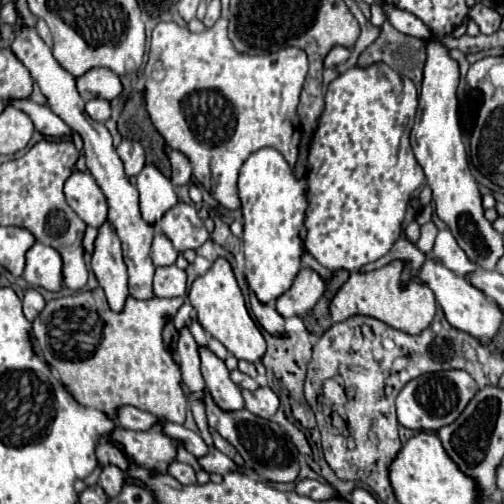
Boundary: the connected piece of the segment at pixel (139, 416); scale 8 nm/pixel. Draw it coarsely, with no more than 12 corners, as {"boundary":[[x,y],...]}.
{"boundary":[[120,405],[116,419],[120,427],[144,431],[156,417],[132,405]]}

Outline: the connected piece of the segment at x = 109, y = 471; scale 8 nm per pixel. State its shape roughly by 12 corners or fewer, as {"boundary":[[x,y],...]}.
{"boundary":[[104,467],[98,483],[114,499],[124,487],[124,473]]}

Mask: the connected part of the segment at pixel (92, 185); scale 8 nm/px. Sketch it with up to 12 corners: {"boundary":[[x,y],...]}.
{"boundary":[[90,173],[64,185],[68,205],[86,225],[106,223],[108,203]]}

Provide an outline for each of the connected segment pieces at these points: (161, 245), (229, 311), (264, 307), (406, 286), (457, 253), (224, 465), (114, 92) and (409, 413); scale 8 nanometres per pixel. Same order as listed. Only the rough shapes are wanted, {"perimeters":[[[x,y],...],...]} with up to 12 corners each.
{"perimeters":[[[156,233],[150,257],[156,267],[176,263],[178,253],[164,233]],[[226,259],[188,299],[198,321],[236,359],[256,363],[266,341]],[[250,291],[258,323],[272,335],[284,333],[282,315]],[[396,259],[350,273],[330,301],[338,323],[360,313],[406,333],[436,311],[428,285]],[[448,229],[438,233],[432,255],[456,275],[476,269]],[[216,449],[198,463],[220,475],[238,469],[230,457]],[[104,67],[76,79],[82,99],[112,101],[124,91]],[[466,371],[412,379],[396,397],[400,425],[438,431],[476,395]]]}

